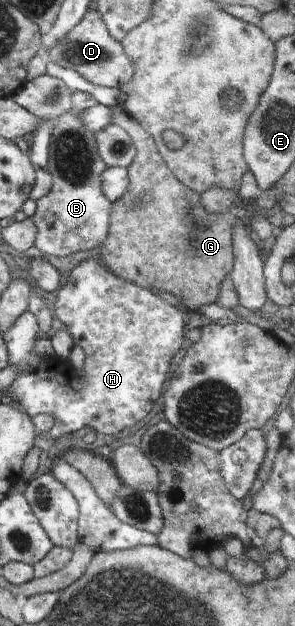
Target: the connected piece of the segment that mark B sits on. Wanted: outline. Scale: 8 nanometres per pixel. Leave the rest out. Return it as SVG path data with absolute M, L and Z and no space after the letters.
M87 92L73 93L72 102L74 110L62 114L51 133L47 165L52 176L51 190L36 200L37 209L31 217L38 230L34 246L51 256L91 250L104 242L110 228L112 202L103 194L100 181L107 166L98 153L94 134L84 127L80 118L83 109L99 103Z

